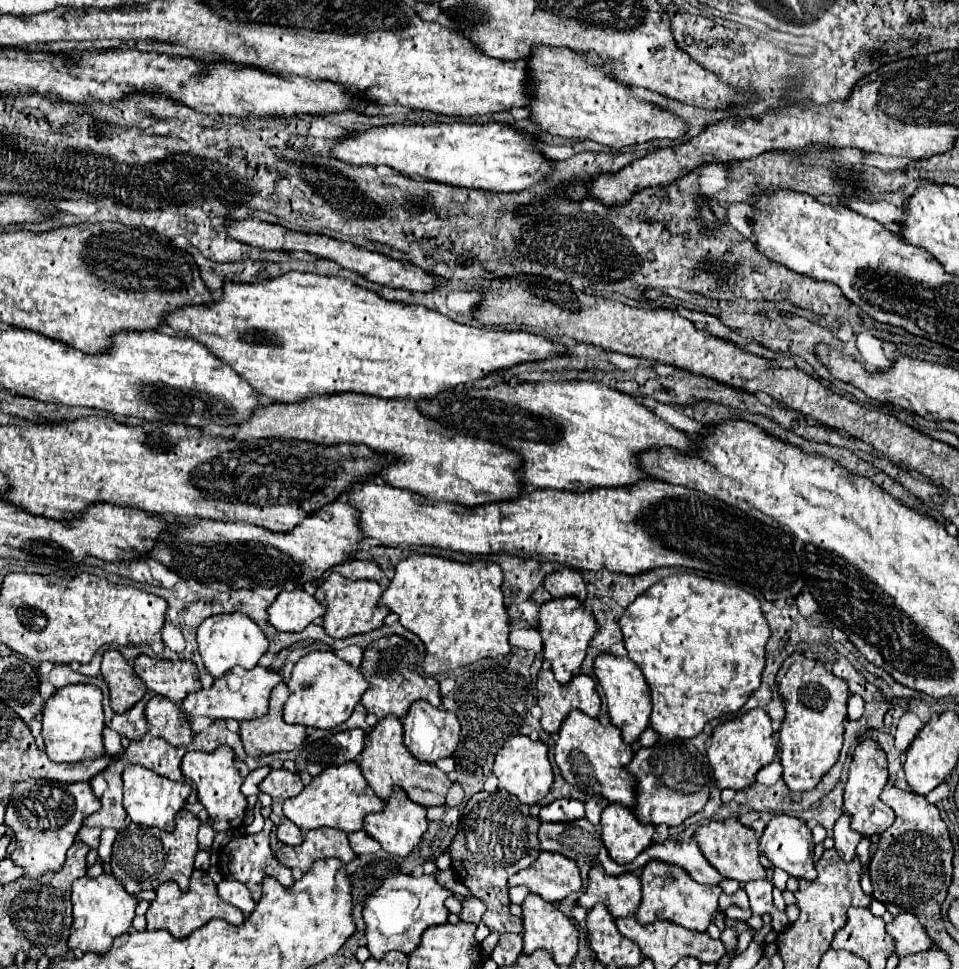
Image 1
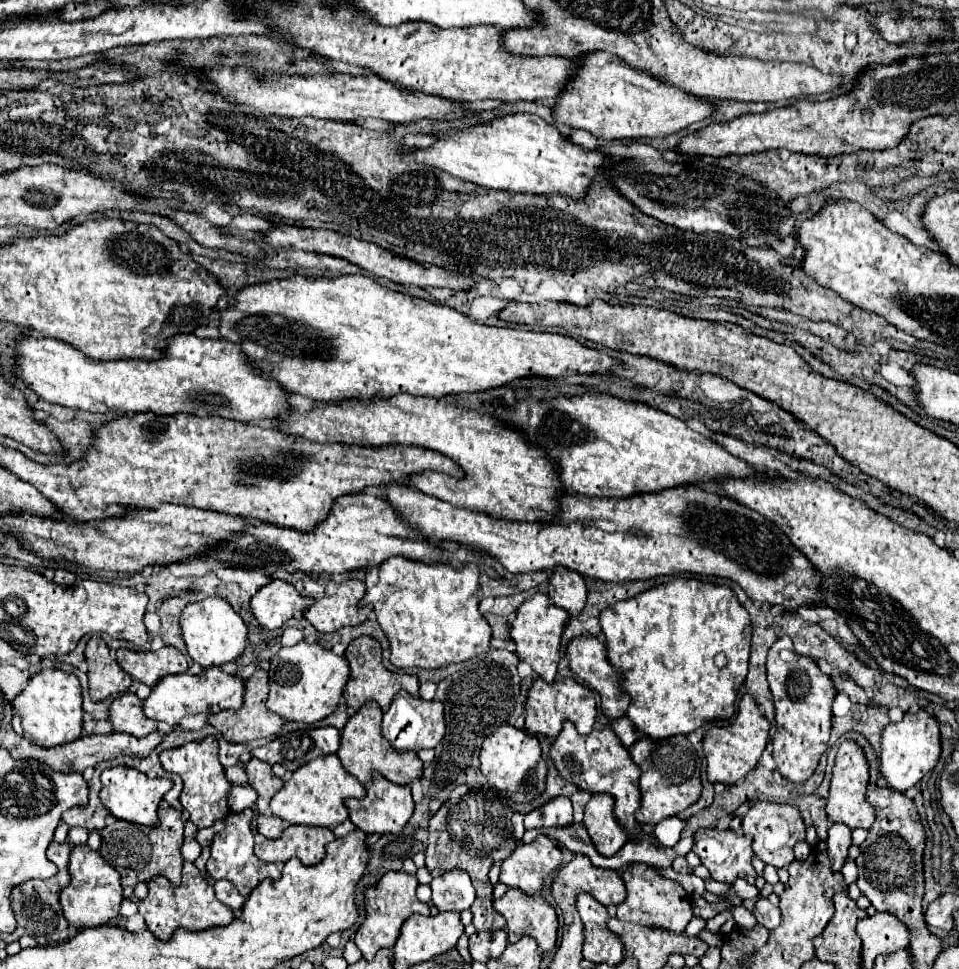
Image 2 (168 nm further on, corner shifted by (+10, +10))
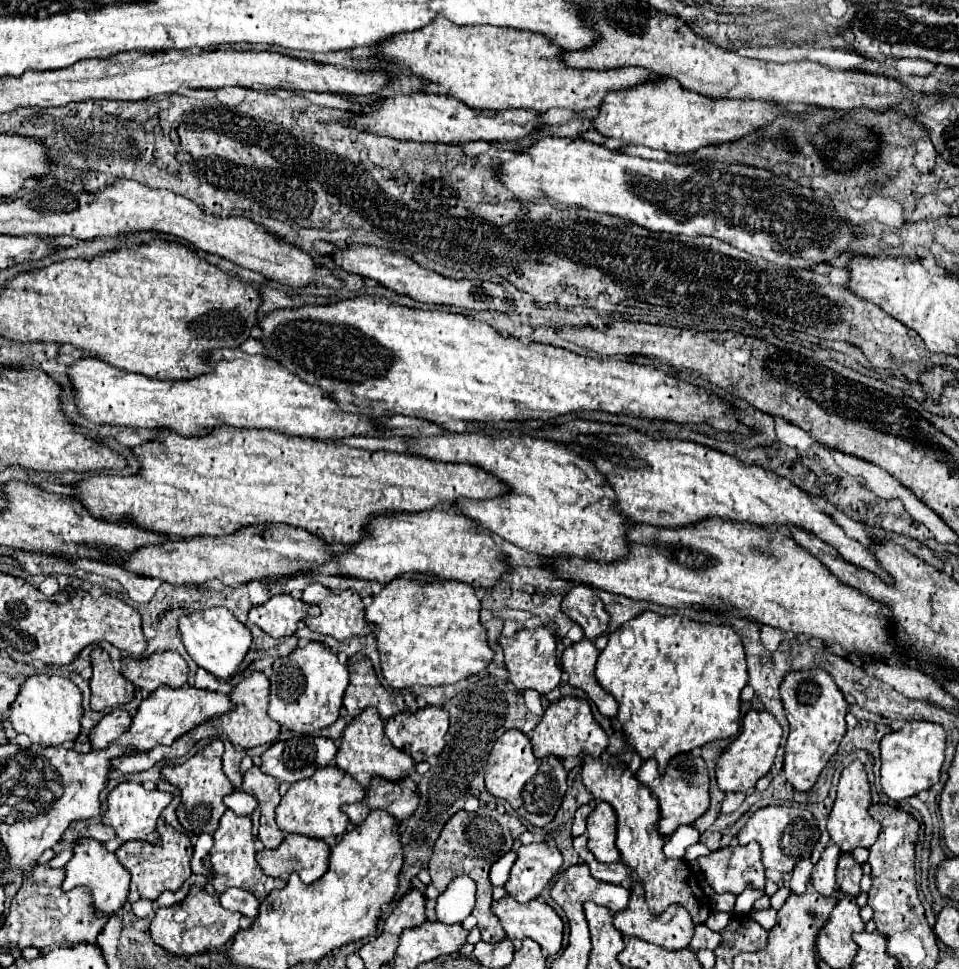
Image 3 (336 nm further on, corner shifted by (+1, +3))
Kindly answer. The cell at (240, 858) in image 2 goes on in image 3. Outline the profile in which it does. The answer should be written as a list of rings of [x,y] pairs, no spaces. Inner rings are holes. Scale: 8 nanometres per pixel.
[[[227,810],[221,818],[221,824],[217,828],[217,832],[213,834],[213,848],[211,848],[211,866],[217,872],[217,876],[213,878],[213,888],[221,894],[231,886],[243,888],[247,892],[251,892],[253,896],[257,896],[259,900],[263,900],[271,890],[275,888],[285,888],[285,880],[281,878],[273,878],[273,876],[265,876],[265,872],[259,868],[259,864],[255,862],[255,838],[251,832],[251,818],[249,816],[237,816],[231,810]]]

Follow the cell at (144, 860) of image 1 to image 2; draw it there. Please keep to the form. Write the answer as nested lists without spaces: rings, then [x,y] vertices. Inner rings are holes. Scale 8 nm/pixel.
[[[162,805],[158,811],[160,825],[148,829],[144,825],[118,821],[112,815],[106,819],[106,827],[102,831],[102,845],[100,855],[122,875],[124,897],[134,895],[136,883],[148,883],[156,875],[164,875],[172,885],[180,885],[180,871],[182,871],[182,855],[180,847],[184,841],[184,823],[180,819],[180,811]]]

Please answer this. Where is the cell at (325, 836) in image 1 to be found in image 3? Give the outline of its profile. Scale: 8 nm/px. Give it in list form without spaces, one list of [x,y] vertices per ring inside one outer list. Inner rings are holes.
[[[287,834],[279,848],[257,852],[257,864],[267,876],[287,880],[291,872],[297,872],[305,884],[311,884],[327,872],[329,854],[331,848],[319,838]]]

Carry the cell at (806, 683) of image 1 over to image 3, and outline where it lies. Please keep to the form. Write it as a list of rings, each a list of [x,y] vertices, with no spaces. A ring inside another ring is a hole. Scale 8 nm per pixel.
[[[823,670],[787,672],[779,686],[779,694],[791,728],[785,744],[783,772],[787,776],[787,782],[793,784],[795,790],[807,792],[817,782],[817,776],[821,774],[829,758],[837,752],[839,742],[845,734],[845,714],[849,712],[849,708],[841,690],[837,688],[837,684],[833,684],[833,678]]]

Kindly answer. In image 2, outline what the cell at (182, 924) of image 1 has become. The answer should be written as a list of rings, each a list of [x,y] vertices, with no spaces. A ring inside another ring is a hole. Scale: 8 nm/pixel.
[[[184,863],[182,883],[178,887],[172,885],[166,877],[154,877],[148,883],[148,897],[138,903],[138,911],[146,919],[148,931],[160,941],[170,941],[172,933],[180,927],[186,931],[204,931],[210,927],[228,925],[234,919],[232,909],[216,899],[214,887],[200,877],[200,871],[194,863]]]

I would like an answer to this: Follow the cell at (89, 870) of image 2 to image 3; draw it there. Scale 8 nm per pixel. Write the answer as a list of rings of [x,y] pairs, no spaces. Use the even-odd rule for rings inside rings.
[[[79,840],[75,844],[75,854],[73,858],[65,864],[65,882],[63,888],[65,892],[75,888],[75,886],[85,886],[91,892],[93,898],[93,908],[97,916],[113,916],[117,914],[123,904],[127,902],[127,894],[129,894],[129,872],[125,872],[125,868],[121,866],[121,862],[117,860],[117,856],[113,852],[109,852],[101,842],[97,840]]]

